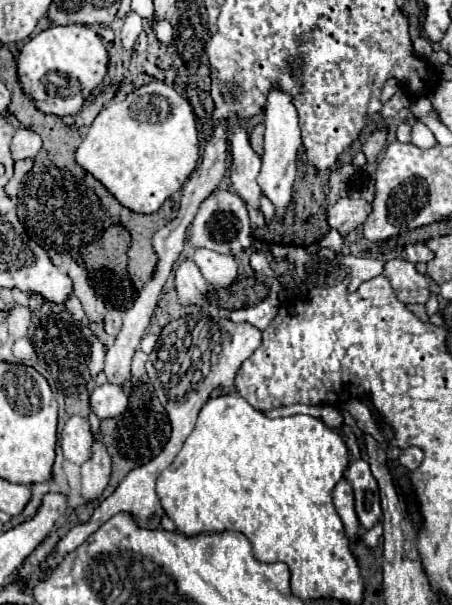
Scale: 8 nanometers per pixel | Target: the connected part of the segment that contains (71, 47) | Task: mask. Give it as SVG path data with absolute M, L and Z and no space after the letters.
M87 25L50 26L30 38L18 56L18 80L24 94L44 114L66 116L80 112L90 92L104 80L108 52L102 38Z

